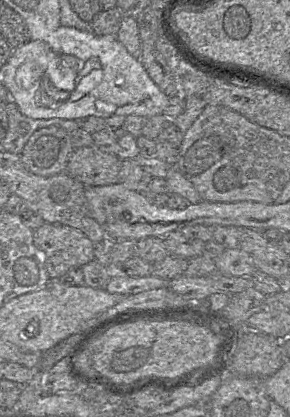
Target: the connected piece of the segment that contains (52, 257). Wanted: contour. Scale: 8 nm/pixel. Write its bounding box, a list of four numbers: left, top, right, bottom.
[34,222,94,279]

